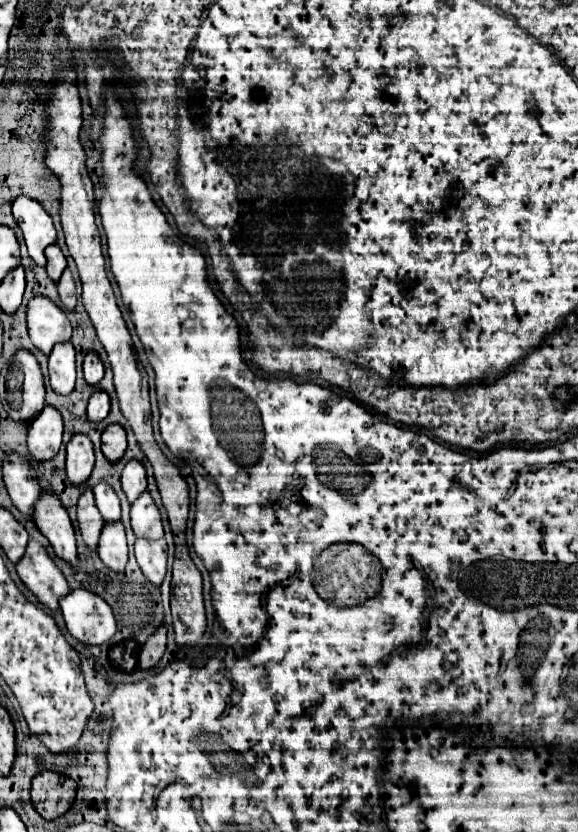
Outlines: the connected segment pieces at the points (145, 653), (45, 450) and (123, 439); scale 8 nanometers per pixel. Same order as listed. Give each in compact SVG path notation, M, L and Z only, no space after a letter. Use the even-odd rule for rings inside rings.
M161 624L143 644L143 650L139 656L139 668L141 670L153 668L161 660L161 656L165 652L165 640L167 640L167 626Z
M45 406L41 416L29 424L29 452L35 460L49 460L59 452L63 434L63 416L57 408Z
M109 424L103 432L103 446L101 448L103 448L103 454L111 462L117 462L127 450L127 434L125 434L123 426Z

